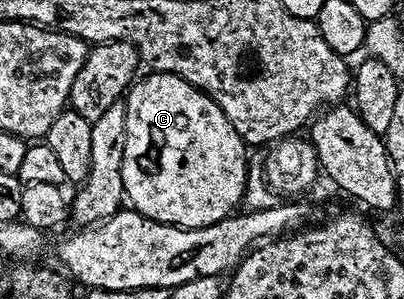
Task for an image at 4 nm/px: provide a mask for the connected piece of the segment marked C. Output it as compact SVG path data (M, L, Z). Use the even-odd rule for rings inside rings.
M168 71L147 73L147 76L143 80L141 79L132 82L125 95L127 112L125 113L125 145L123 146L123 193L129 200L130 206L134 210L140 211L146 219L185 228L211 226L230 216L240 206L246 187L249 160L248 144L244 143L243 138L237 133L237 129L233 129L233 125L225 117L225 113L220 107L207 94L200 91L194 83L185 81L179 75L174 75Z

